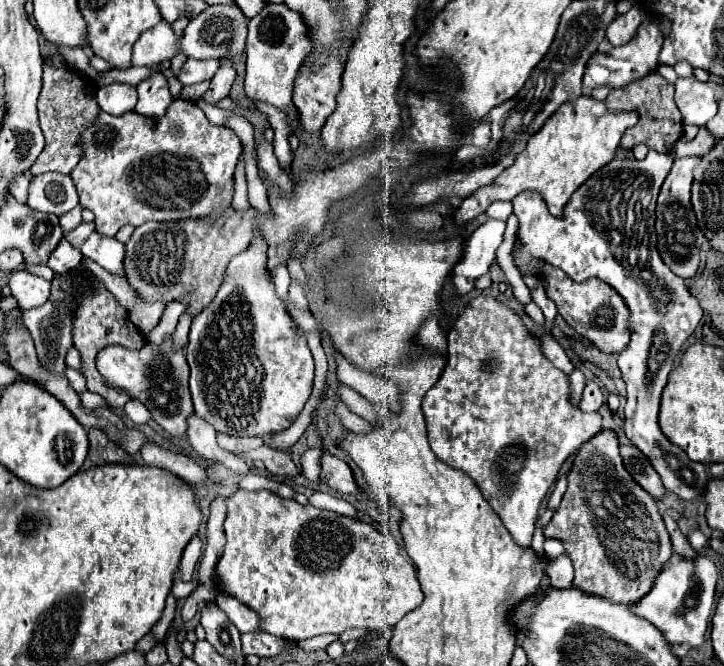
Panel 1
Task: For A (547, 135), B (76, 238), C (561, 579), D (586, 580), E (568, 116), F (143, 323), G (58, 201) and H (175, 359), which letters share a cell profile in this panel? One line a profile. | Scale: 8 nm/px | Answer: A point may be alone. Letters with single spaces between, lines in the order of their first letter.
A E
B
C
D
F
G
H

